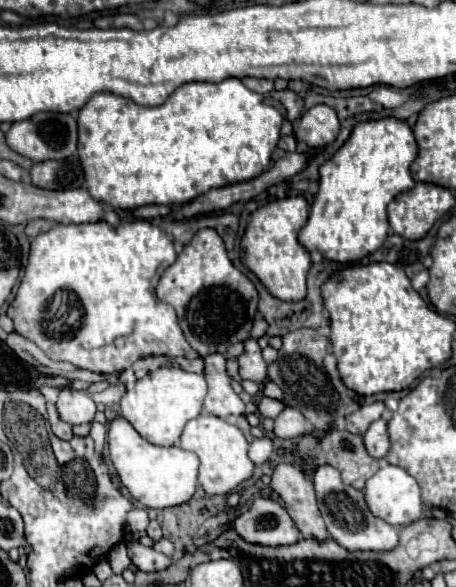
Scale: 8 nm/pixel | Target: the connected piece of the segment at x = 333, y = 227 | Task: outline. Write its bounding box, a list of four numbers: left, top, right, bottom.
[299,117,419,263]

